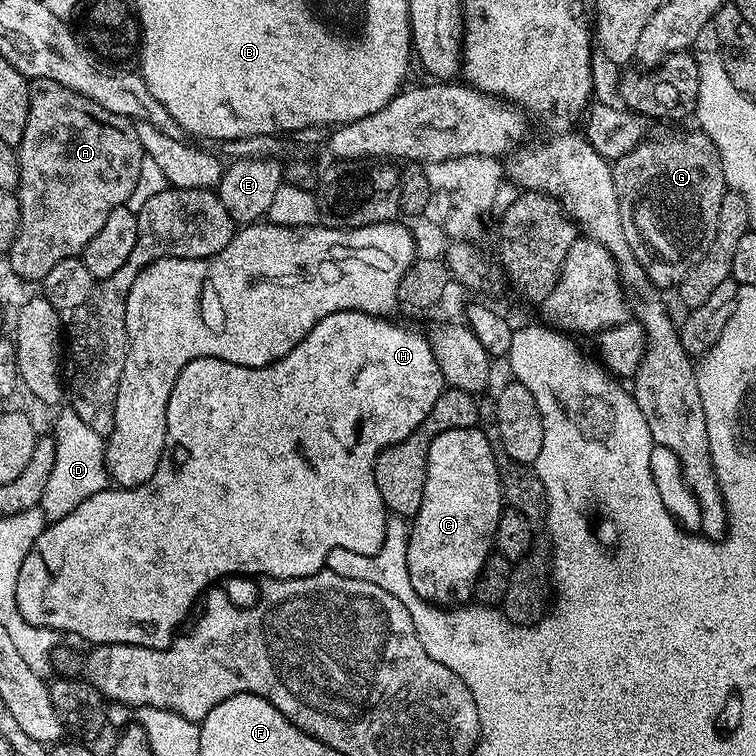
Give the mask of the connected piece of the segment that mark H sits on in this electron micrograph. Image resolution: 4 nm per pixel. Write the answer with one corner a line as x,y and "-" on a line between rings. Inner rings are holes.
365,312
330,314
330,318
322,318
322,322
318,322
318,326
314,326
314,330
310,330
310,334
306,334
306,338
302,338
302,342
298,342
298,346
294,346
294,350
290,350
290,354
286,354
280,360
275,360
274,363
267,364
261,368
238,366
234,362
223,360
222,358
194,358
194,362
190,362
181,370
178,374
178,382
174,382
174,390
170,390
170,402
166,410
166,442
162,450
162,458
158,462
158,470
154,470
154,478
150,478
150,482
146,482
137,488
109,486
103,492
86,498
86,502
74,506
74,510
70,510
70,514
66,514
66,518
51,521
38,534
37,540
34,541
33,546
22,562
22,566
18,570
16,601
18,602
18,610
22,614
22,618
26,618
26,622
30,622
30,626
49,628
49,630
57,634
69,632
70,635
77,636
80,640
85,640
88,646
95,646
97,644
129,644
130,646
146,646
147,648
167,648
177,635
178,629
176,627
187,618
188,611
192,608
192,603
196,599
197,603
201,599
202,593
205,590
211,589
217,582
220,582
223,576
260,576
259,578
289,580
290,578
302,578
303,576
325,571
330,550
335,548
354,550
354,554
362,554
363,556
376,556
380,553
384,549
384,539
386,538
390,516
382,502
382,494
378,494
378,482
374,482
376,455
378,455
381,448
389,448
391,444
397,444
402,438
409,436
426,418
426,414
430,414
434,402
438,402
438,398
446,387
442,370
434,358
431,339
425,333
423,336
416,328
403,328
402,325
395,324
394,321
395,319
392,318
371,316

